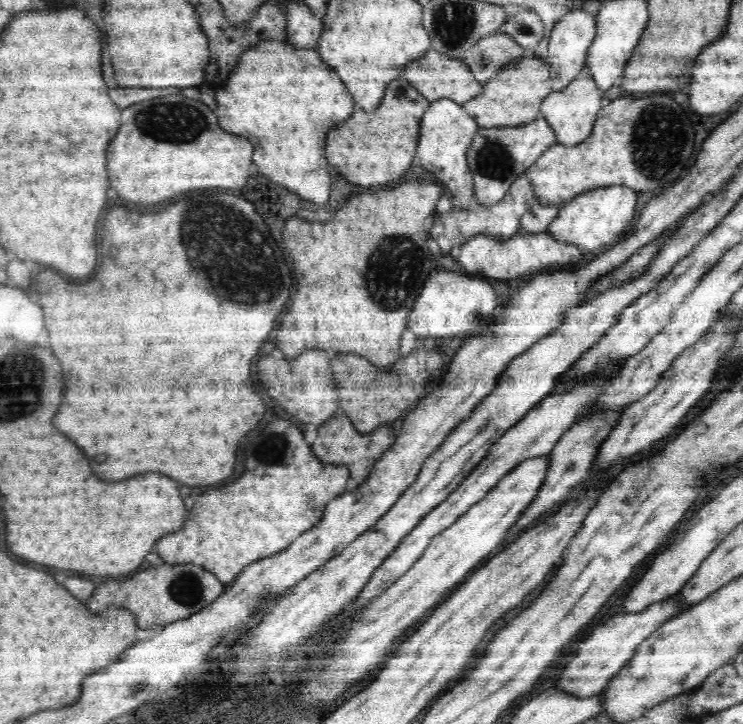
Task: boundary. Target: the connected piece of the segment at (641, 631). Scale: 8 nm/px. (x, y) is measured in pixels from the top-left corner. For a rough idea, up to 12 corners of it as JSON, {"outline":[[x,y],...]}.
{"outline":[[676,602],[598,626],[556,688],[598,696],[638,645],[673,619]]}

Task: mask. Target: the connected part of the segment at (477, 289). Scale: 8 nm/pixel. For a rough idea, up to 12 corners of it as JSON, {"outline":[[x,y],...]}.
{"outline":[[466,272],[426,279],[410,311],[418,341],[482,332],[496,292]]}

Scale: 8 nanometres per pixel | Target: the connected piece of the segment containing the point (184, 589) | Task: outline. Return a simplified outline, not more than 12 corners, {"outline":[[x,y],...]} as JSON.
{"outline":[[197,563],[150,565],[88,600],[151,633],[214,602],[225,584]]}

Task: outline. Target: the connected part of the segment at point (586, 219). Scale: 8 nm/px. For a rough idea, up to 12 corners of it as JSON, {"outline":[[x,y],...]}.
{"outline":[[628,186],[596,187],[559,207],[548,232],[596,253],[634,218]]}

